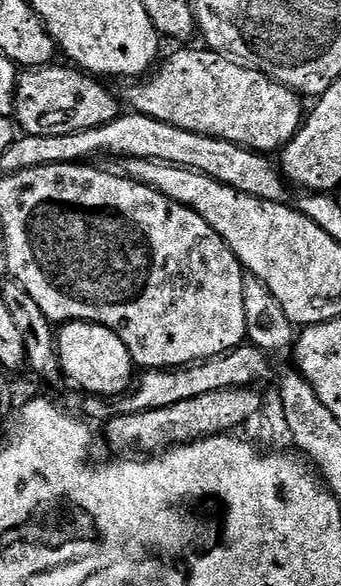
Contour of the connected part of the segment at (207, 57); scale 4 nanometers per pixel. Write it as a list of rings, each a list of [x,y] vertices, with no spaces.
[[[202,50],[179,51],[164,58],[146,81],[132,82],[127,91],[130,110],[189,133],[229,141],[246,151],[272,153],[286,147],[304,124],[304,100],[265,73],[218,51]]]

